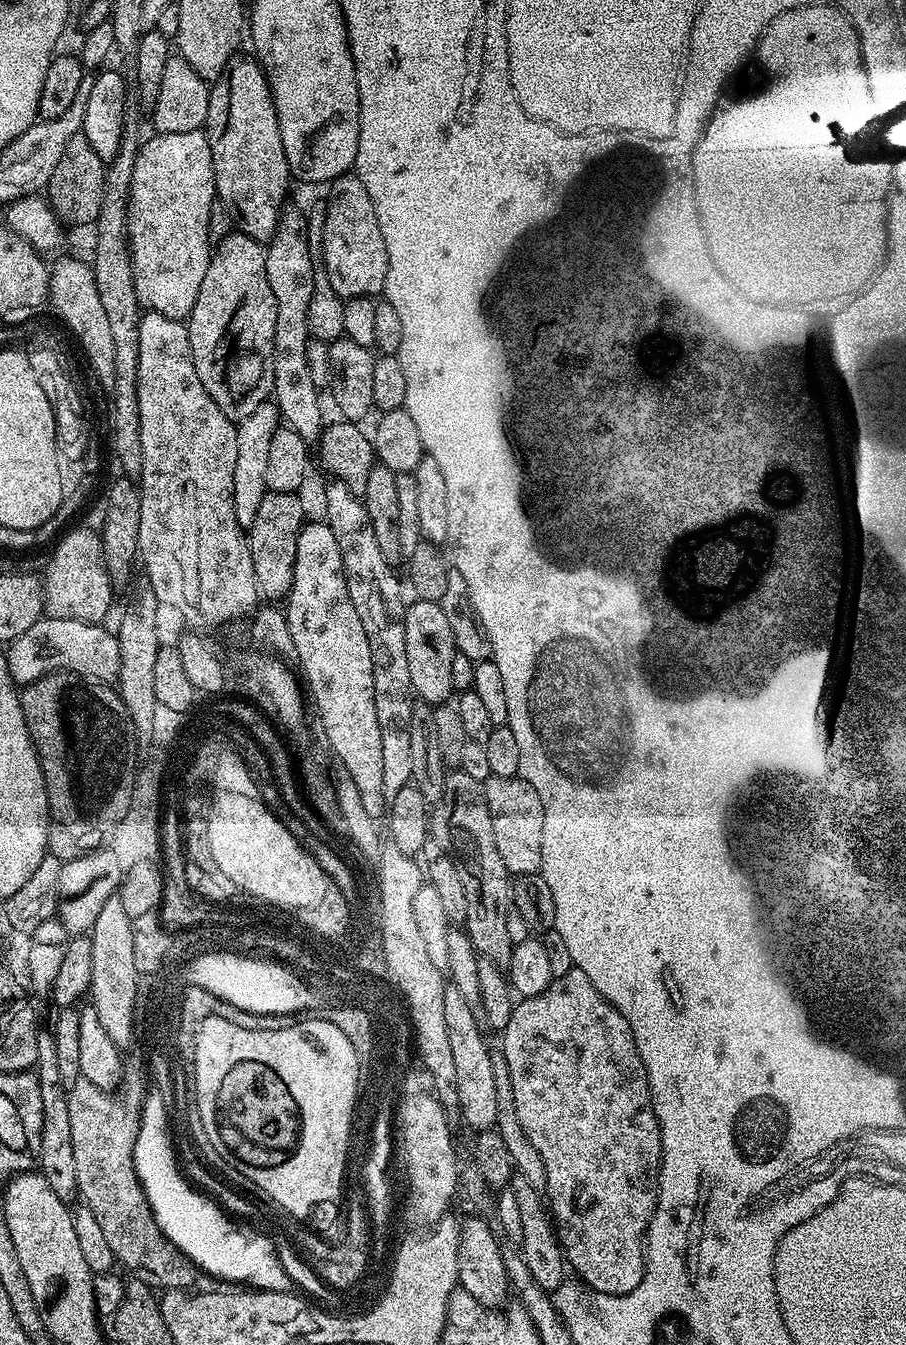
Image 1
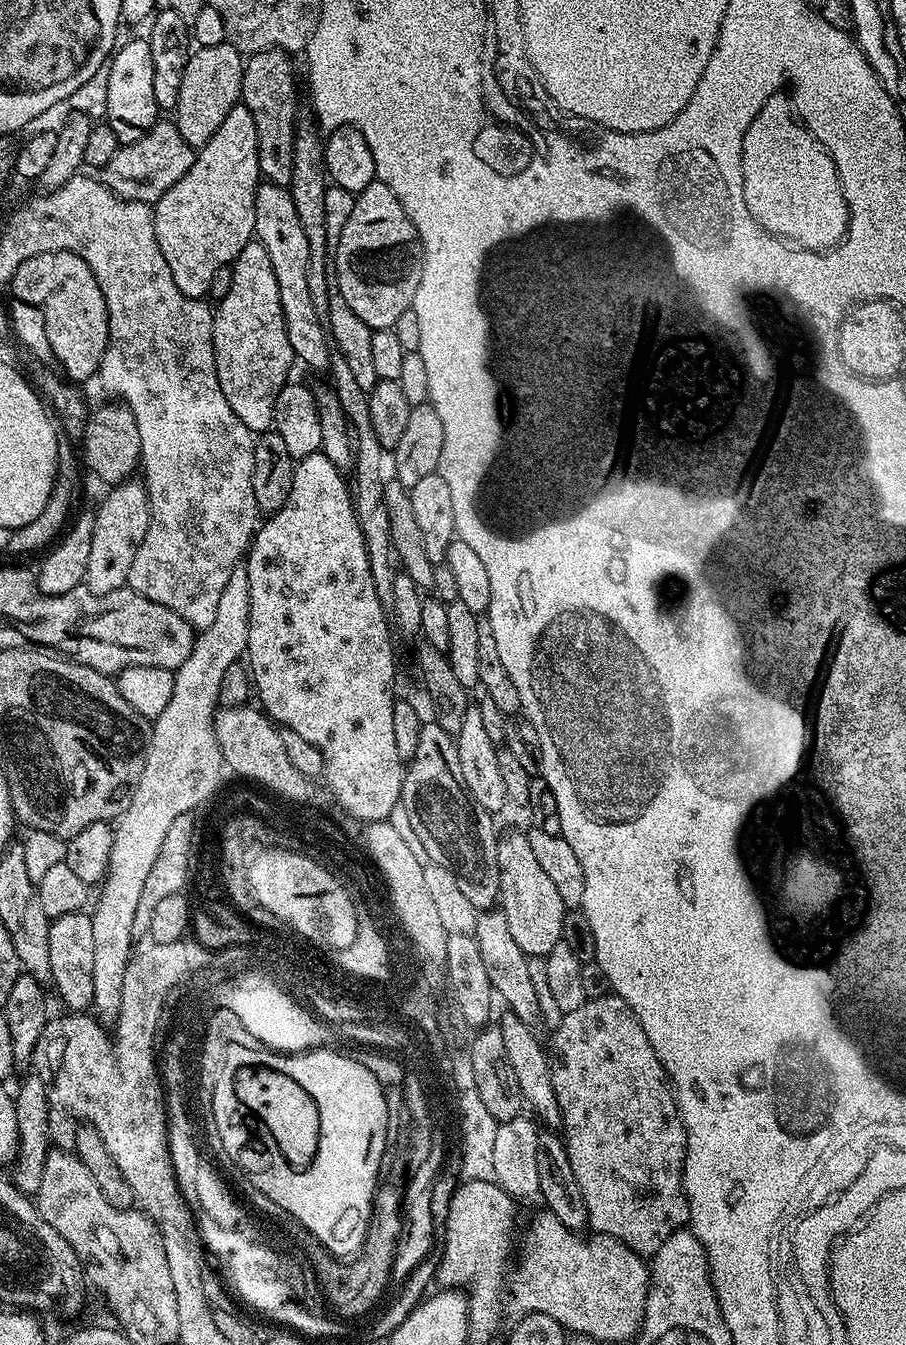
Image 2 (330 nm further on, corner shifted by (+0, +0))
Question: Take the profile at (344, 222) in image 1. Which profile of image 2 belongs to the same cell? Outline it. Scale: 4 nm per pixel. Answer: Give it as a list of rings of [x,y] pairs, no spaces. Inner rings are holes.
[[[372,180],[366,190],[355,193],[352,209],[340,228],[340,237],[334,240],[334,288],[346,298],[346,306],[372,329],[392,328],[398,318],[412,307],[424,269],[424,245],[416,232],[414,222],[406,214],[402,202],[380,180]]]

